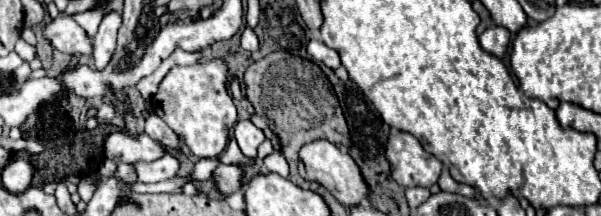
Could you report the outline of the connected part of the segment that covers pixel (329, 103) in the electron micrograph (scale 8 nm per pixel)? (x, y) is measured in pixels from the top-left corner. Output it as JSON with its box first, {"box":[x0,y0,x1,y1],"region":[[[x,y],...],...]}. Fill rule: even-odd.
{"box":[244,50,350,188],"region":[[[284,50],[272,52],[262,60],[250,64],[250,68],[244,74],[244,84],[246,84],[246,98],[250,100],[254,110],[260,114],[262,106],[270,130],[280,136],[282,152],[290,164],[290,180],[296,186],[306,188],[306,180],[300,178],[298,174],[298,150],[306,142],[326,138],[340,148],[346,148],[350,144],[348,124],[340,110],[338,98],[332,86],[328,86],[330,82],[324,76],[324,72],[316,68],[312,60],[304,60]],[[330,108],[334,108],[332,118],[330,118]]]}

